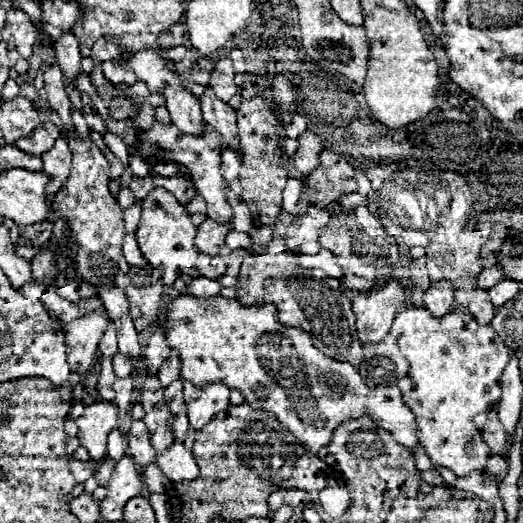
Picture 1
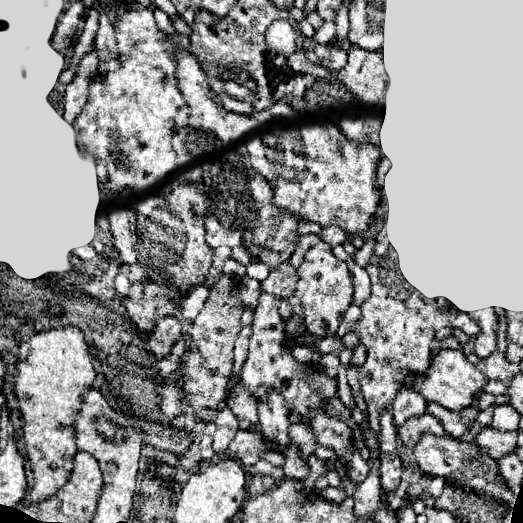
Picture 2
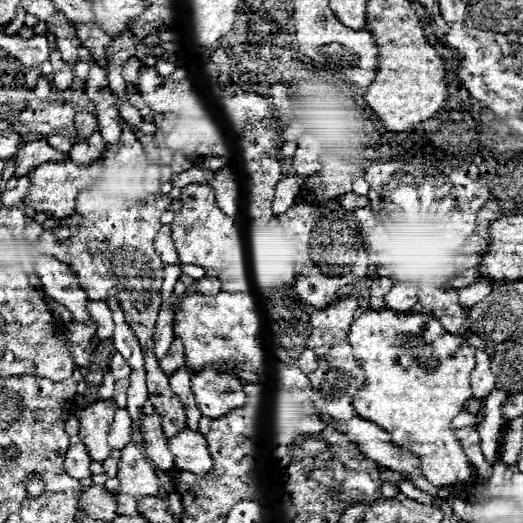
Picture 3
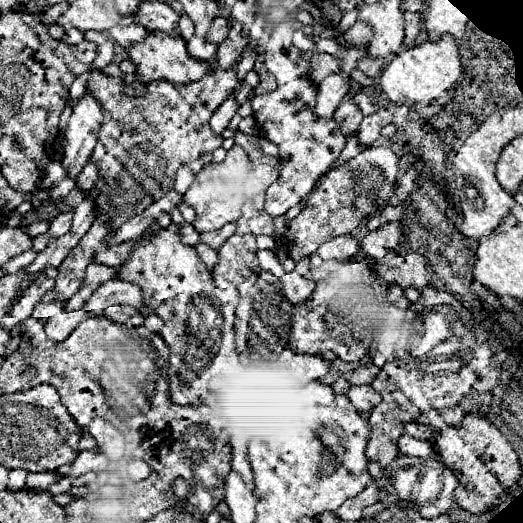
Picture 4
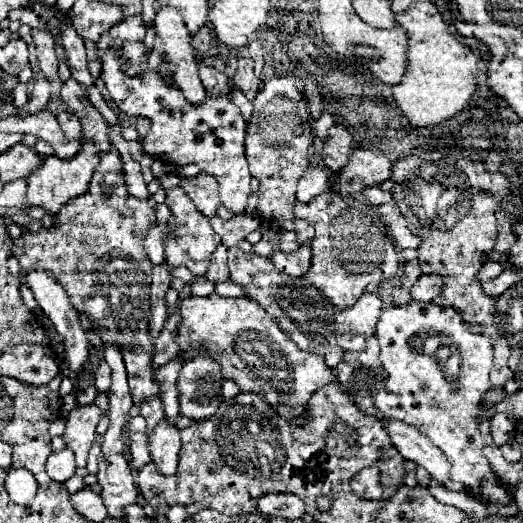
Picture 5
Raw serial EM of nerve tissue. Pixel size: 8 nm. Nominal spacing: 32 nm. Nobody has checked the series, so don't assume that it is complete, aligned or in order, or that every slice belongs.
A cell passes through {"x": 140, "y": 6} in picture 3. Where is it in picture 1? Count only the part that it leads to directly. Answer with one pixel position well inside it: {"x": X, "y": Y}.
{"x": 60, "y": 17}

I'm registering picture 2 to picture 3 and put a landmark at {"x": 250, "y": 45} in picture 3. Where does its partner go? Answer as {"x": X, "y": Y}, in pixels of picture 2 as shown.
{"x": 178, "y": 458}

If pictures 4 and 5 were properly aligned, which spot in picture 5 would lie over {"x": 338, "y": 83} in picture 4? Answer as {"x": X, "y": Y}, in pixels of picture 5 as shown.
{"x": 189, "y": 74}

